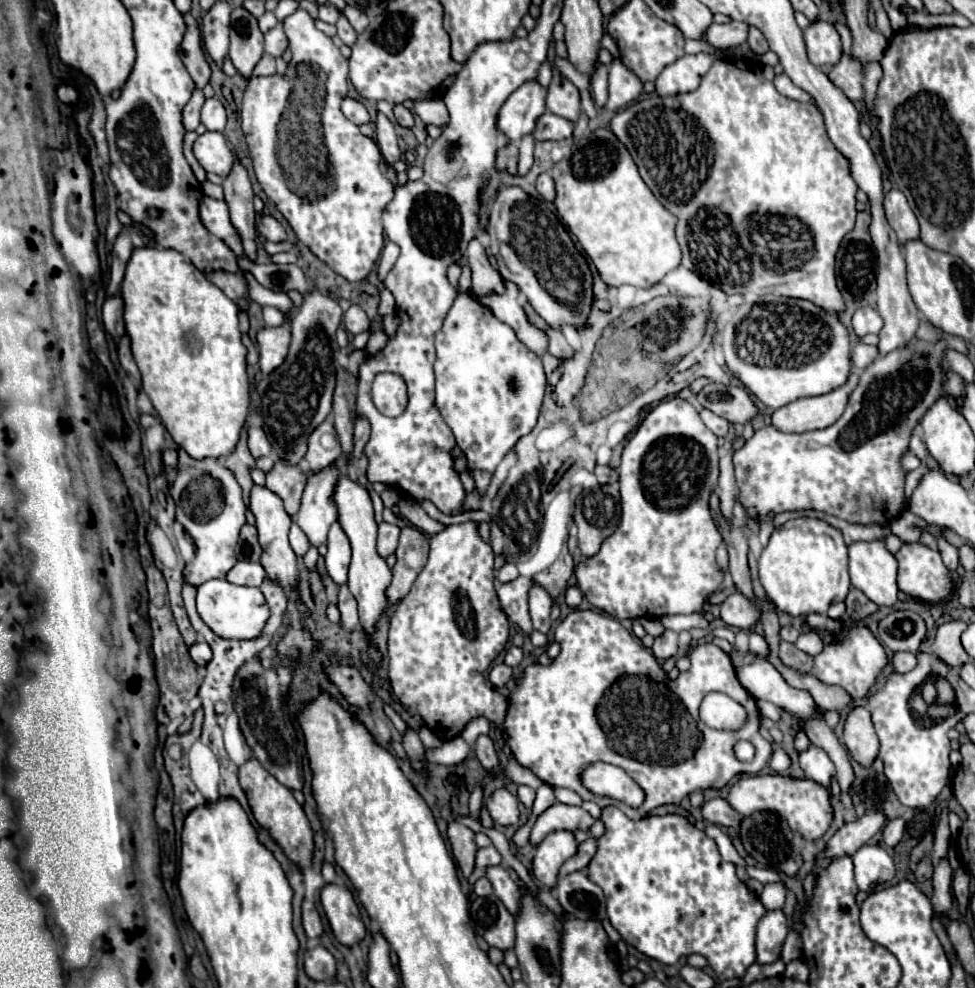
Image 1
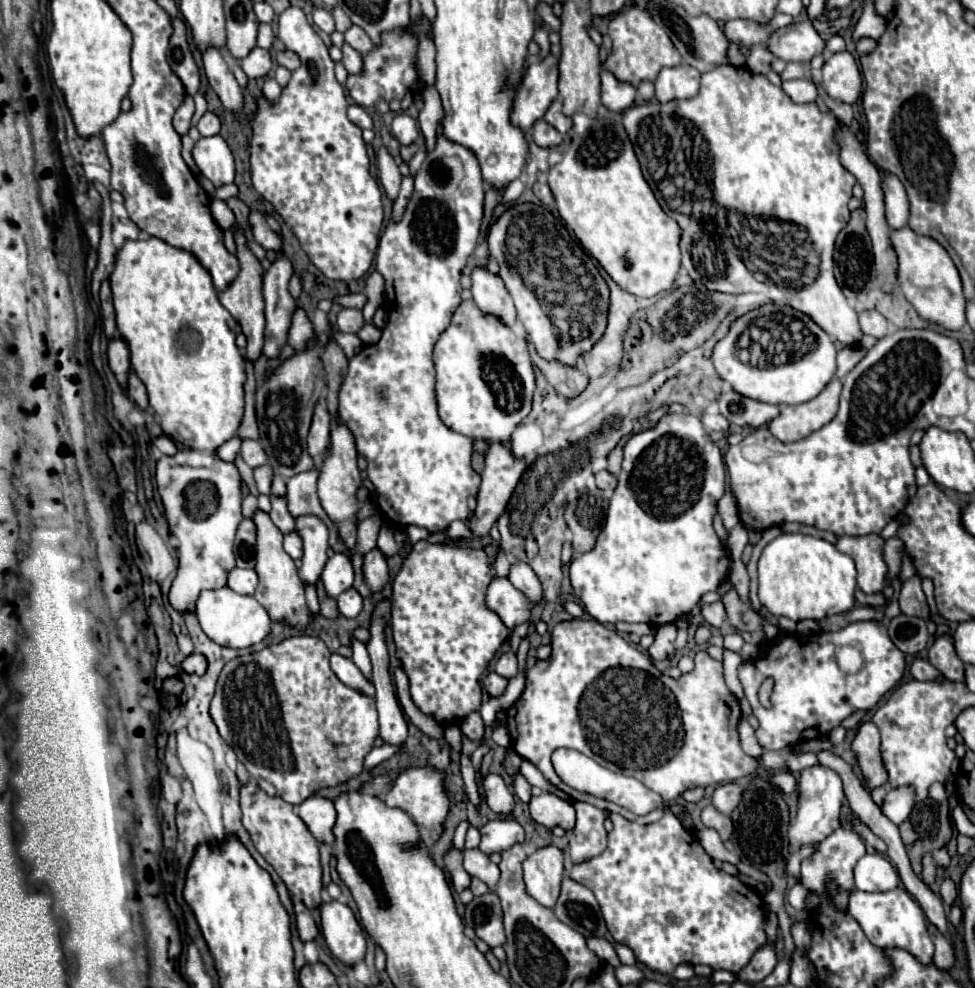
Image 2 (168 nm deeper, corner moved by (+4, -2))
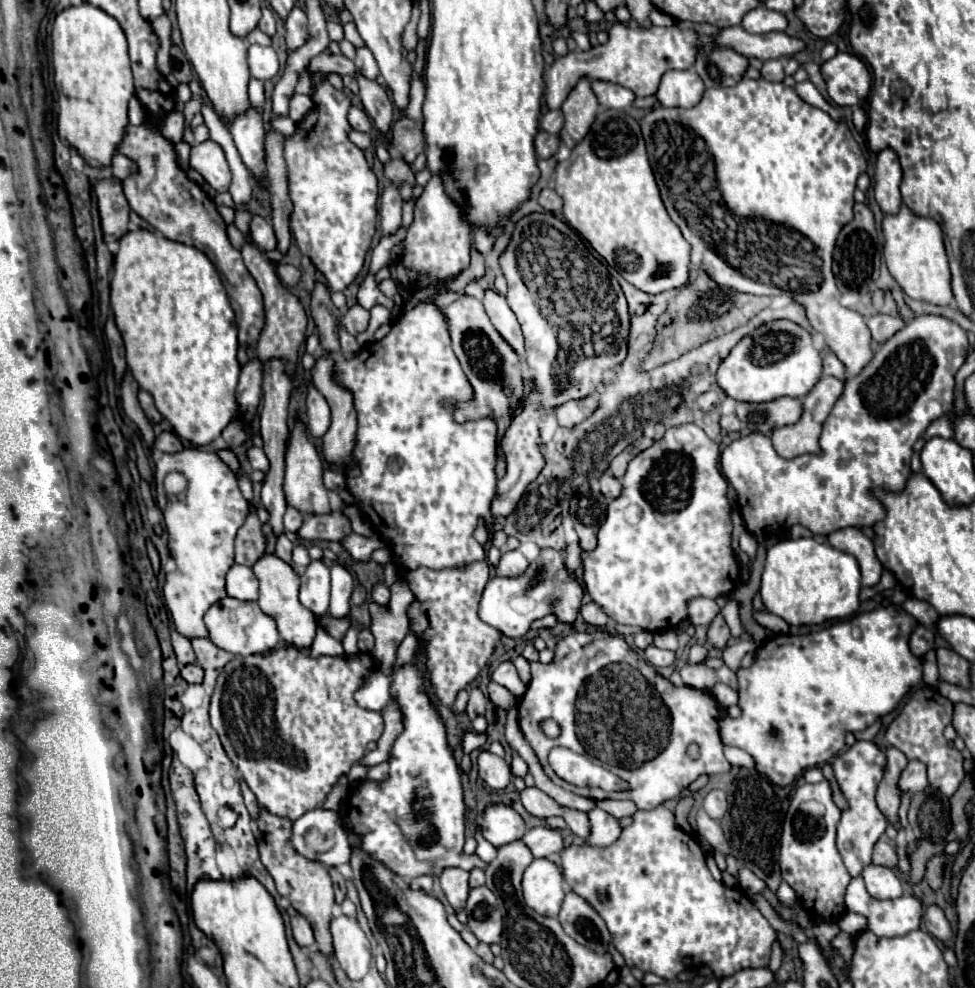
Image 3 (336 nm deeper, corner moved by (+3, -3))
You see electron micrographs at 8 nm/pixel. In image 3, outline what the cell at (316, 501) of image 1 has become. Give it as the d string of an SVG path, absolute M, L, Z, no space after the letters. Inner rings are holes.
M314 560L300 578L300 602L316 618L328 614L330 600L330 570L322 560Z

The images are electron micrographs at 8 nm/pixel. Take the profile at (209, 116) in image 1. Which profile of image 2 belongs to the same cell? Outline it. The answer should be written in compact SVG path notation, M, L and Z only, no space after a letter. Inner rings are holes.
M207 111L207 113L199 119L197 129L199 129L199 133L201 133L203 137L211 137L211 135L217 135L217 133L219 133L219 129L221 129L221 121L219 121L219 117L217 117L215 113Z

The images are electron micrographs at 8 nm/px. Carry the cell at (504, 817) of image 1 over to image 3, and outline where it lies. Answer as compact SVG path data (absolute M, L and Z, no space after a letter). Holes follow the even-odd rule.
M482 750L480 756L478 756L478 770L480 770L480 778L492 788L492 790L504 790L508 784L510 784L510 778L512 778L512 772L510 772L510 764L488 752L488 750Z

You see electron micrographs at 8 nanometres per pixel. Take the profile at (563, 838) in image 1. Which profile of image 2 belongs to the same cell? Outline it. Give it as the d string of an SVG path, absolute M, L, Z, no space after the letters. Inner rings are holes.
M555 845L541 847L523 861L527 893L545 907L553 907L559 897L563 861L565 853Z

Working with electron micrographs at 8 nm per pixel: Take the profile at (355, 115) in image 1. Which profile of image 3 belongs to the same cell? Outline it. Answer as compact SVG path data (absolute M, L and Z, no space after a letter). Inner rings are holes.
M352 106L350 108L350 114L348 114L348 122L354 130L360 130L360 132L370 132L372 130L372 124L370 124L370 118L366 116L364 110Z

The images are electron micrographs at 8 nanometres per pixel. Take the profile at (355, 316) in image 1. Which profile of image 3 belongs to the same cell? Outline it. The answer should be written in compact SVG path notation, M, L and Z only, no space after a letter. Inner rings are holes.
M356 304L356 306L352 306L350 310L344 312L342 322L344 322L344 326L348 328L348 332L356 336L356 334L360 334L360 332L364 332L364 330L368 328L370 312L368 312L366 308L362 308L360 304Z

